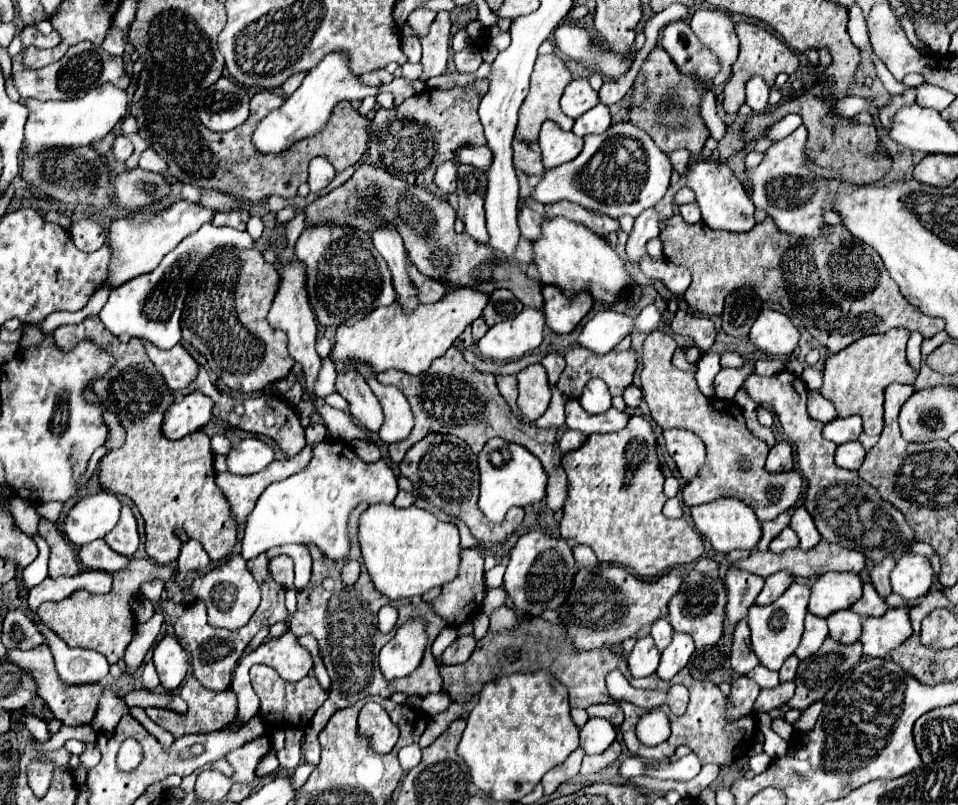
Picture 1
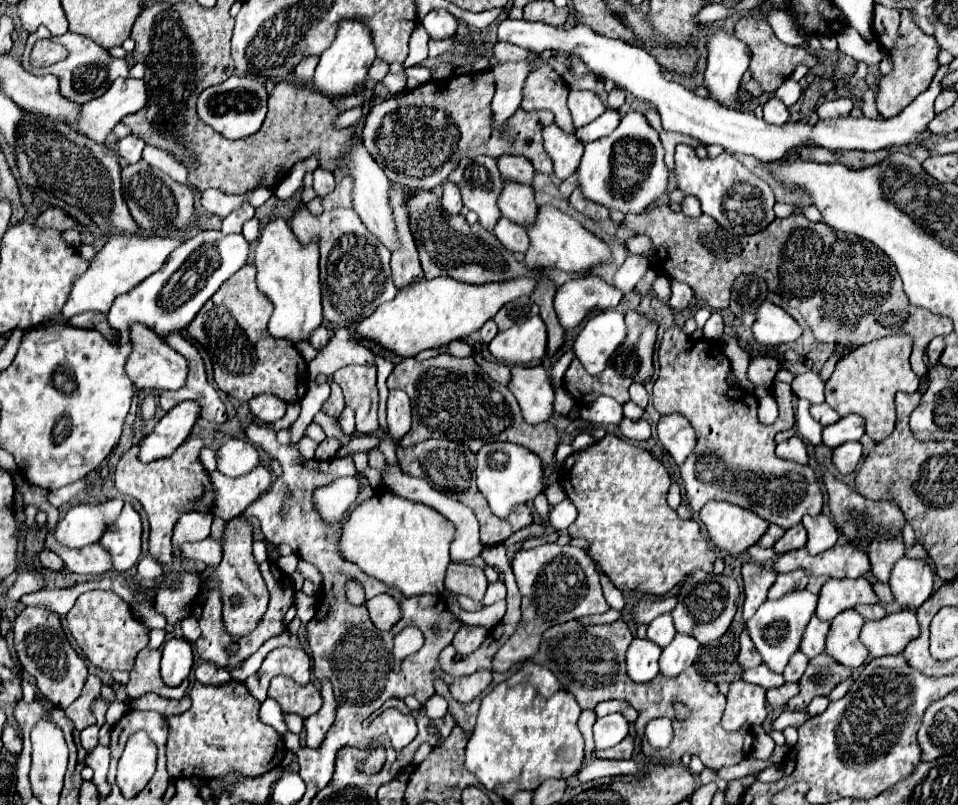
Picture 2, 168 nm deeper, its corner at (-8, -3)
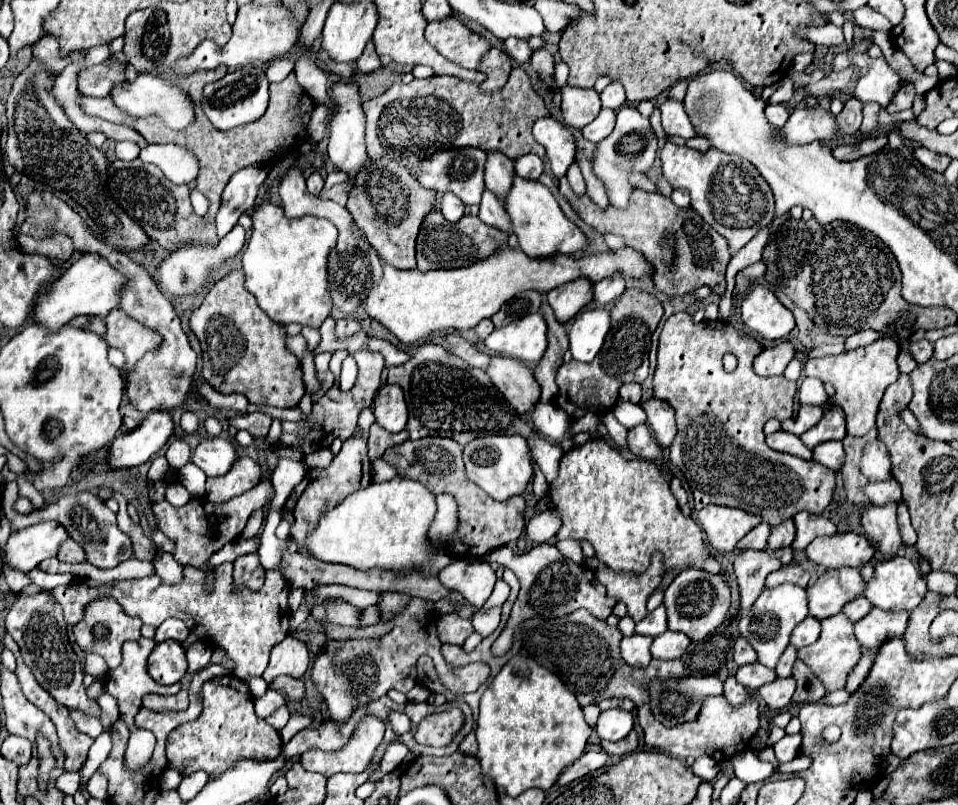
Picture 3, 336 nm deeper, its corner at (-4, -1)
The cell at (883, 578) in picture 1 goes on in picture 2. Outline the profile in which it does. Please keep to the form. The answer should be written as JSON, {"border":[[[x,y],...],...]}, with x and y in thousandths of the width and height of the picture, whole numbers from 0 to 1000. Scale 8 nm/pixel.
{"border":[[[935,666],[935,668],[916,668],[908,676],[908,683],[906,683],[906,691],[908,691],[908,701],[910,701],[910,713],[916,723],[927,723],[929,718],[929,711],[931,711],[931,703],[935,701],[935,696],[944,693],[944,673],[942,673],[942,666]]]}

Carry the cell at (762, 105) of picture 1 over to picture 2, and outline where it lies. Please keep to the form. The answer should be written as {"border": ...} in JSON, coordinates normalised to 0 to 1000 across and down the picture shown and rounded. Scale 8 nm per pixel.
{"border":[[[806,119],[797,129],[797,149],[802,154],[820,154],[823,152],[823,134],[810,119]]]}

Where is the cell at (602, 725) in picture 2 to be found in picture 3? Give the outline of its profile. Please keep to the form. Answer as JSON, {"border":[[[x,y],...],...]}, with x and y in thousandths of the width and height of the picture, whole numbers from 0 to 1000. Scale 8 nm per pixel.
{"border":[[[641,880],[641,882],[633,882],[626,887],[624,899],[622,899],[622,909],[628,919],[637,919],[637,922],[645,922],[651,914],[656,914],[656,909],[662,904],[662,889],[656,882],[649,880]]]}

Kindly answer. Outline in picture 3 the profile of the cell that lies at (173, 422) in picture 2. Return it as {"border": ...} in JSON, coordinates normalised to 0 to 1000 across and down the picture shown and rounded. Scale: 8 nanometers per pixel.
{"border":[[[175,512],[154,514],[140,534],[119,544],[111,576],[117,584],[132,584],[157,571],[180,542],[182,527]]]}

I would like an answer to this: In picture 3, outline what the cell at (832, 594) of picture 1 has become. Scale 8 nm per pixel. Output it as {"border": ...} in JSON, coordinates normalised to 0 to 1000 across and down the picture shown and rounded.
{"border":[[[873,706],[862,708],[850,728],[841,730],[843,738],[843,760],[854,768],[866,768],[875,763],[879,753],[902,735],[902,718],[894,706]]]}

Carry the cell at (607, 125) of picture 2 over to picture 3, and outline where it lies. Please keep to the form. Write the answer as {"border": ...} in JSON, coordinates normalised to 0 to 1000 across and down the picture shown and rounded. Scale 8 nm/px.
{"border":[[[628,134],[624,147],[608,159],[608,169],[612,174],[616,174],[616,176],[626,176],[626,174],[630,174],[639,164],[641,152],[643,152],[643,139],[635,137],[635,134]]]}

